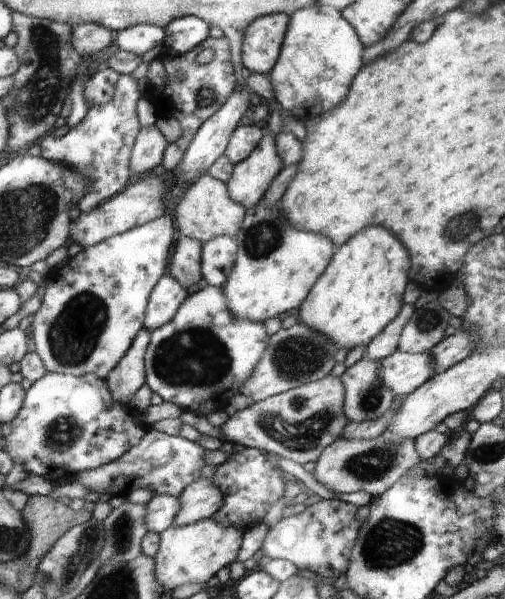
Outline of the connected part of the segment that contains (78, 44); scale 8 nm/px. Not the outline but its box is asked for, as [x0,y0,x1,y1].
[73,24,115,56]

